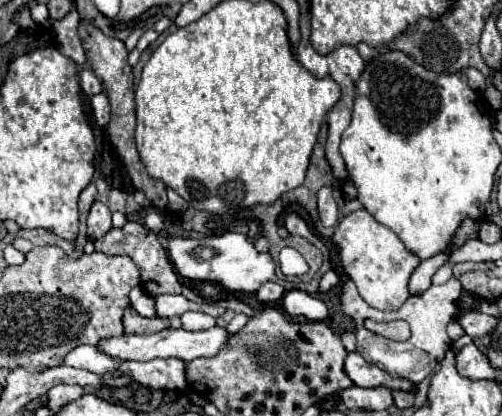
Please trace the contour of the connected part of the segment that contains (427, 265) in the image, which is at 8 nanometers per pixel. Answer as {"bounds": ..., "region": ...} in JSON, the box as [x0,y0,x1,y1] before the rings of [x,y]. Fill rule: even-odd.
{"bounds":[409,252,449,294],"region":[[[443,252],[443,254],[437,254],[435,258],[429,258],[429,260],[423,260],[411,274],[409,278],[409,292],[411,294],[421,294],[425,292],[429,286],[431,286],[431,278],[433,278],[433,272],[445,264],[449,258],[449,252]]]}

